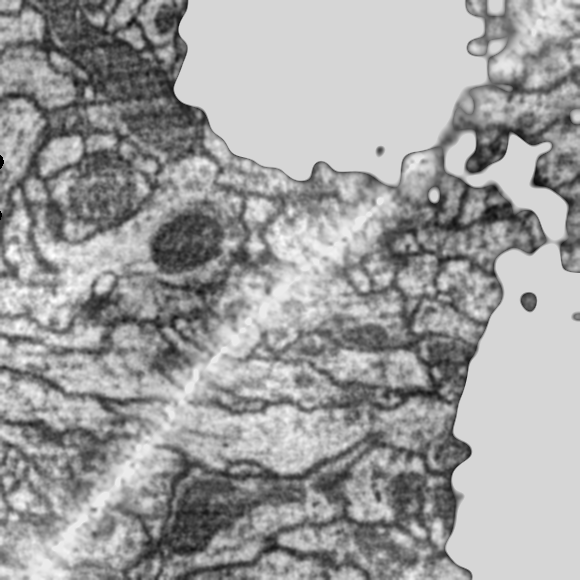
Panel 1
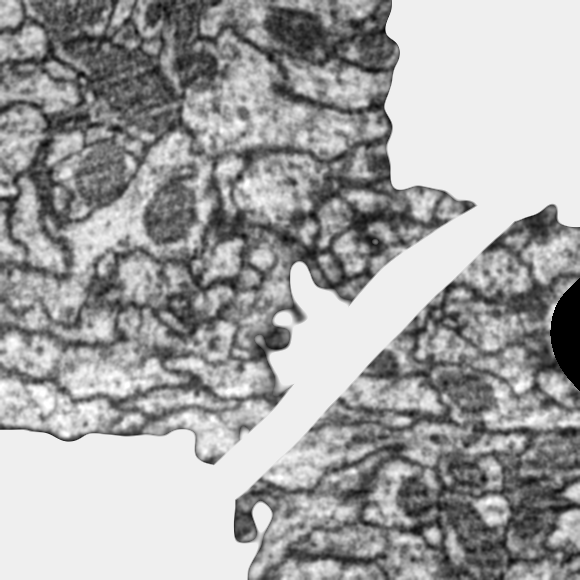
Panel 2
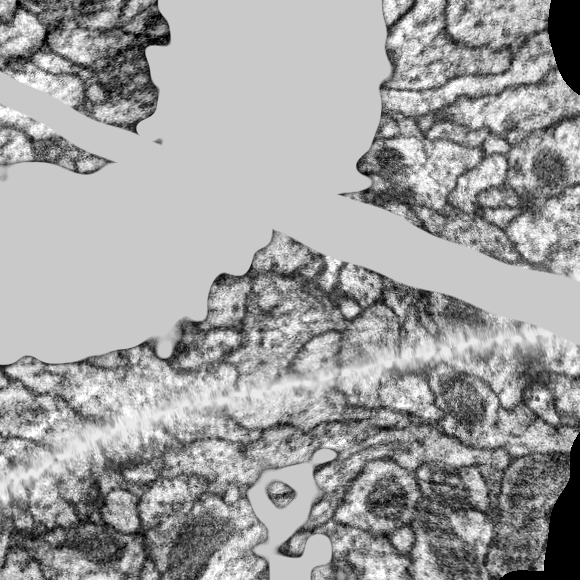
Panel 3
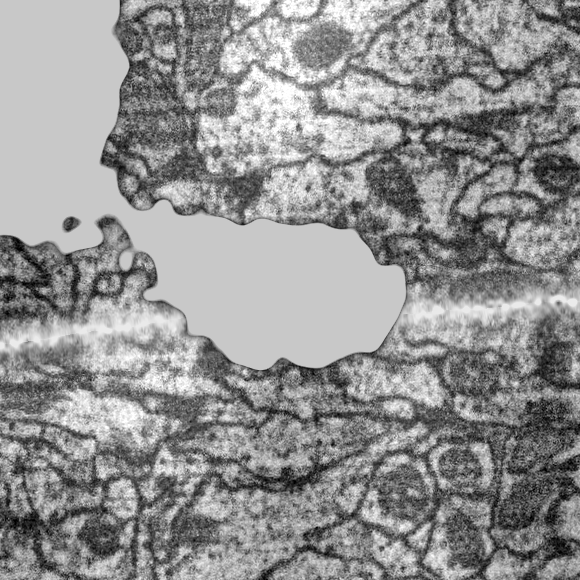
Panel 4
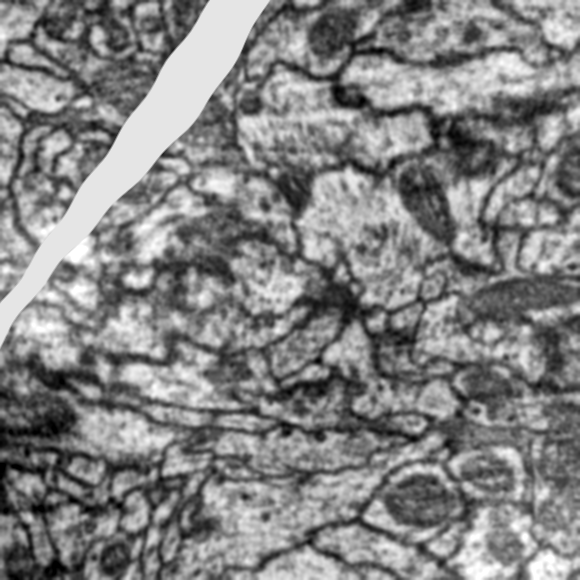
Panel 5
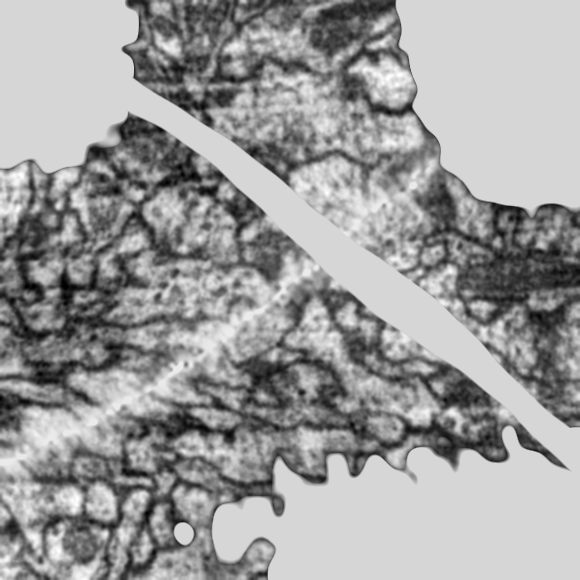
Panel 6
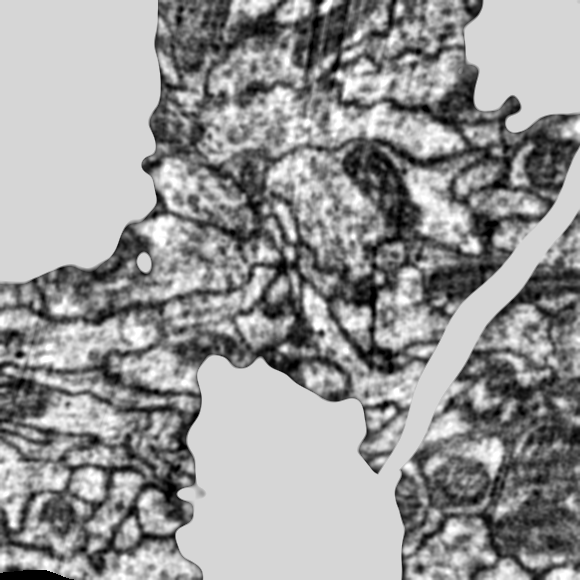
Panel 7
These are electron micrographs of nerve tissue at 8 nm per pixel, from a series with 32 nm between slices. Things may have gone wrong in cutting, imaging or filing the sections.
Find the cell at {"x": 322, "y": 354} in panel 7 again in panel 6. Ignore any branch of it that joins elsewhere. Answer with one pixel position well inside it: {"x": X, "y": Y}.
{"x": 324, "y": 344}

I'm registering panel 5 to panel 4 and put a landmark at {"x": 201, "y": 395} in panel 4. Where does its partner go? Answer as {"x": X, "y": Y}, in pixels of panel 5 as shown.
{"x": 209, "y": 406}

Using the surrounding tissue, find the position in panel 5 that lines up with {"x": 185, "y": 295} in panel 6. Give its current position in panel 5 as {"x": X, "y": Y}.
{"x": 250, "y": 285}

